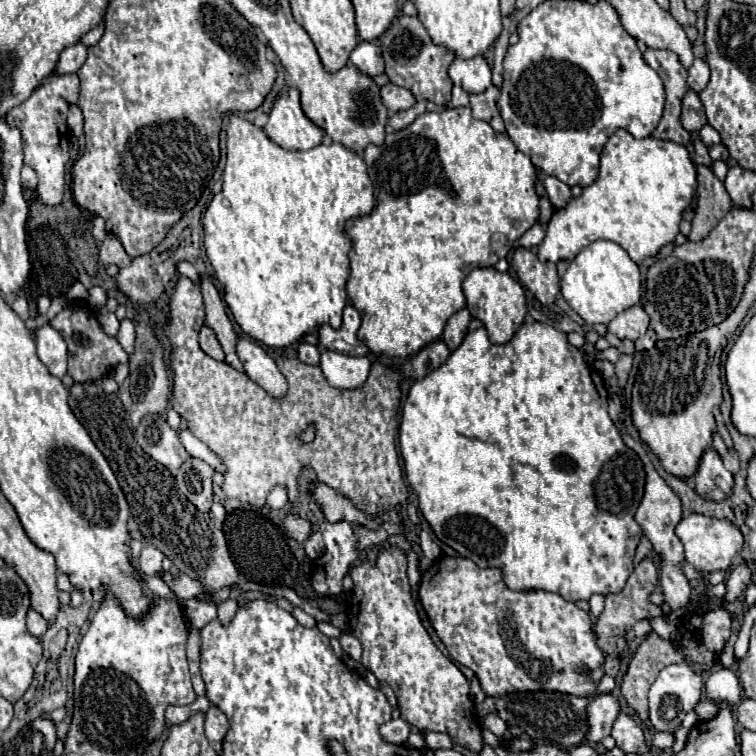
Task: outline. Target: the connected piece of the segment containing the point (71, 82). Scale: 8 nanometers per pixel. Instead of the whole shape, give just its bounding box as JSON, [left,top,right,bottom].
[8,74,80,206]

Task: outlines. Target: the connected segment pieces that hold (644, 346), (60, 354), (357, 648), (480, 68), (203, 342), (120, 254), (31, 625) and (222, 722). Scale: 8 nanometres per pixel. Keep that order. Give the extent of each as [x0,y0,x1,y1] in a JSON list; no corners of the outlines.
[[635,329,658,351],[36,324,66,378],[340,632,362,660],[448,56,492,92],[200,326,224,360],[100,234,130,266],[28,610,48,636],[204,706,228,744]]

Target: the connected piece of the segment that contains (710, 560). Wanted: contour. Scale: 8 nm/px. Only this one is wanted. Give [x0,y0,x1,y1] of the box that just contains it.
[676,514,744,572]

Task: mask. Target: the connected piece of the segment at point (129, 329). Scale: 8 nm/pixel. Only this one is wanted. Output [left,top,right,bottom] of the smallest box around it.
[116,318,134,352]

